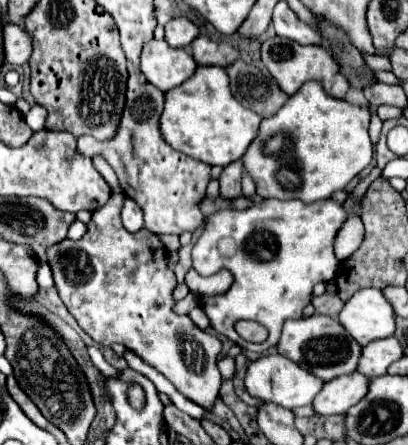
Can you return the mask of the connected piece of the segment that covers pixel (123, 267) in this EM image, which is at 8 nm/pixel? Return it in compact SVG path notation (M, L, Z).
M114 192L110 200L92 214L92 220L88 222L88 232L80 240L66 238L54 246L48 246L46 256L52 268L58 294L66 308L70 310L70 314L80 324L80 328L94 342L102 346L110 346L114 342L126 346L128 350L136 352L144 362L162 372L180 394L184 394L204 410L212 410L222 384L222 378L218 376L216 368L222 344L216 336L200 330L188 316L176 316L172 312L174 306L172 290L176 286L176 276L166 264L166 248L162 246L158 236L148 232L146 228L134 234L122 226L120 210L124 206L124 200L126 196L122 192L118 194Z

